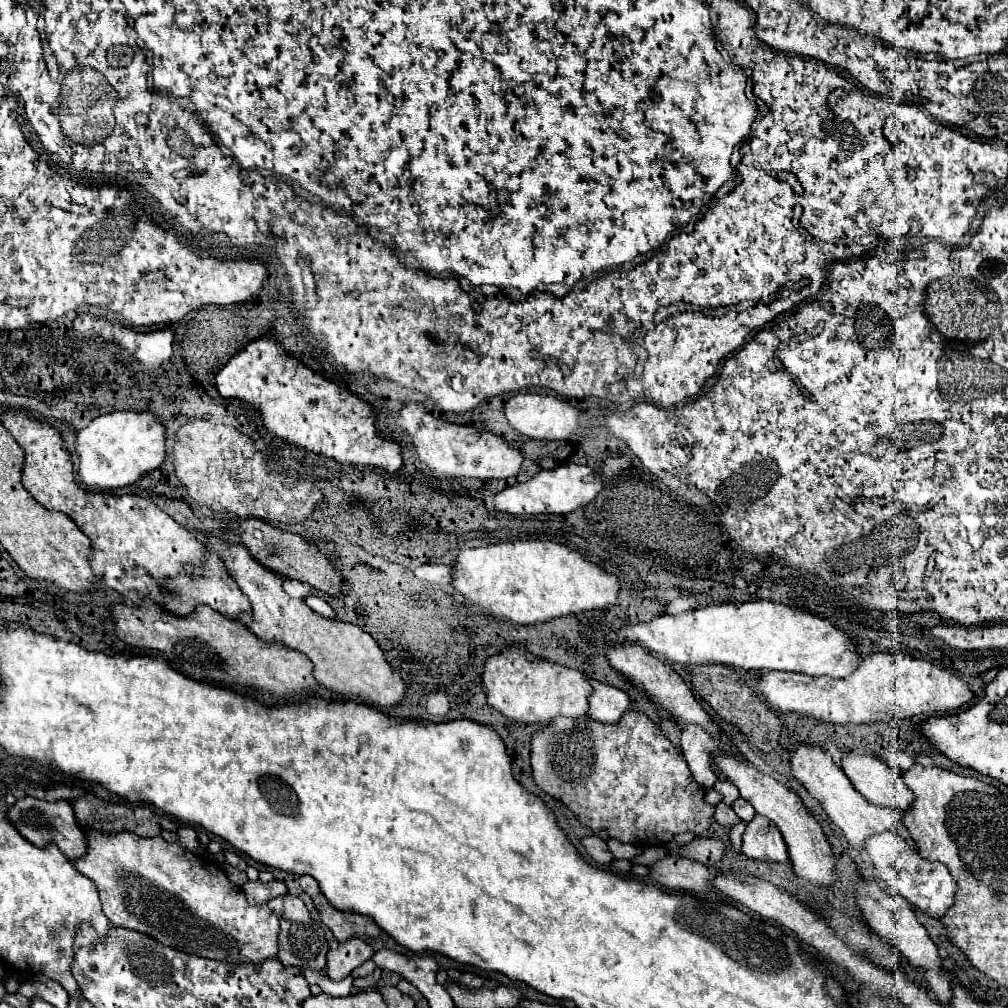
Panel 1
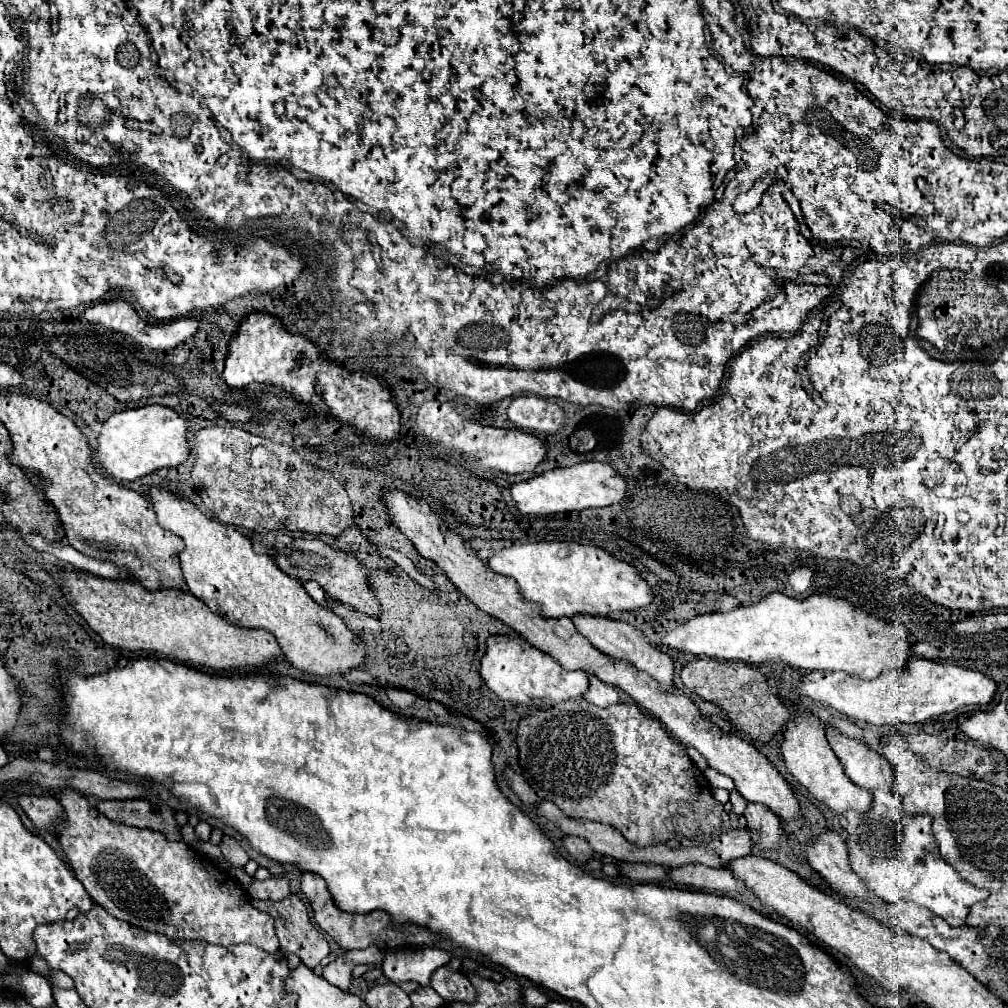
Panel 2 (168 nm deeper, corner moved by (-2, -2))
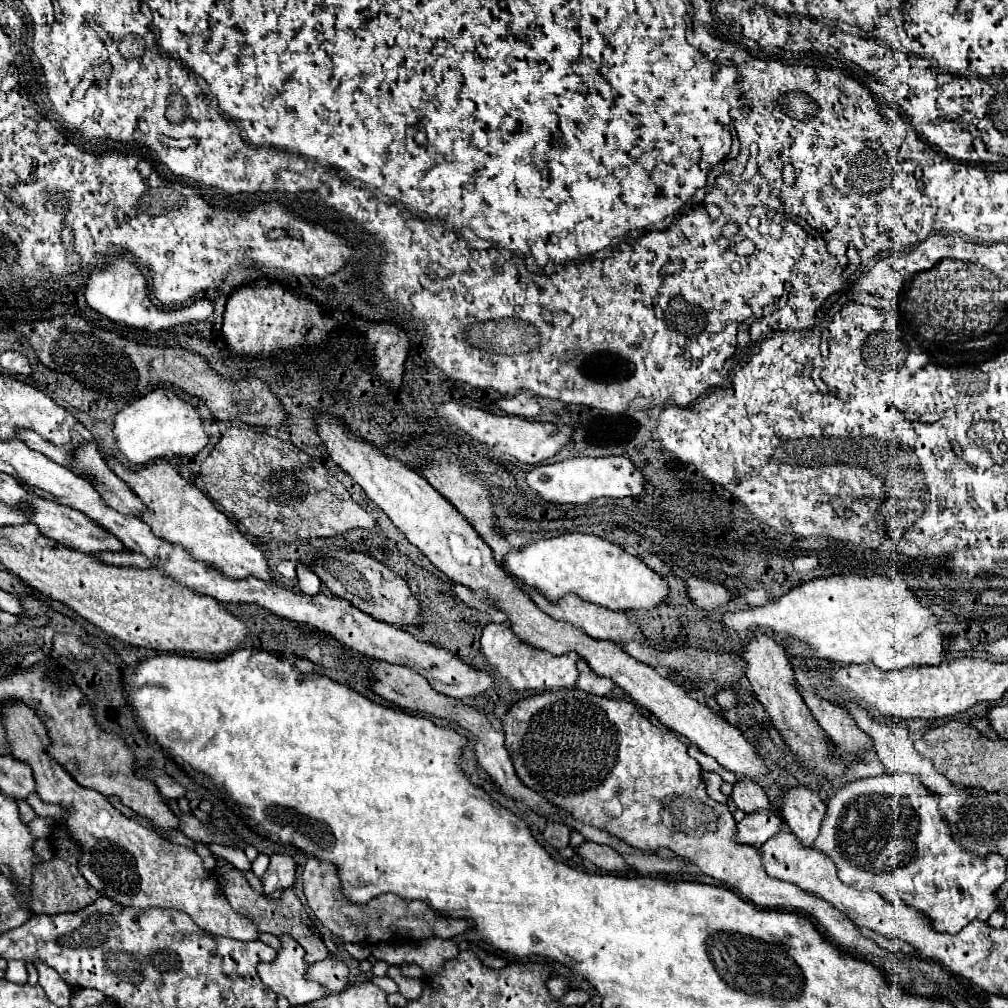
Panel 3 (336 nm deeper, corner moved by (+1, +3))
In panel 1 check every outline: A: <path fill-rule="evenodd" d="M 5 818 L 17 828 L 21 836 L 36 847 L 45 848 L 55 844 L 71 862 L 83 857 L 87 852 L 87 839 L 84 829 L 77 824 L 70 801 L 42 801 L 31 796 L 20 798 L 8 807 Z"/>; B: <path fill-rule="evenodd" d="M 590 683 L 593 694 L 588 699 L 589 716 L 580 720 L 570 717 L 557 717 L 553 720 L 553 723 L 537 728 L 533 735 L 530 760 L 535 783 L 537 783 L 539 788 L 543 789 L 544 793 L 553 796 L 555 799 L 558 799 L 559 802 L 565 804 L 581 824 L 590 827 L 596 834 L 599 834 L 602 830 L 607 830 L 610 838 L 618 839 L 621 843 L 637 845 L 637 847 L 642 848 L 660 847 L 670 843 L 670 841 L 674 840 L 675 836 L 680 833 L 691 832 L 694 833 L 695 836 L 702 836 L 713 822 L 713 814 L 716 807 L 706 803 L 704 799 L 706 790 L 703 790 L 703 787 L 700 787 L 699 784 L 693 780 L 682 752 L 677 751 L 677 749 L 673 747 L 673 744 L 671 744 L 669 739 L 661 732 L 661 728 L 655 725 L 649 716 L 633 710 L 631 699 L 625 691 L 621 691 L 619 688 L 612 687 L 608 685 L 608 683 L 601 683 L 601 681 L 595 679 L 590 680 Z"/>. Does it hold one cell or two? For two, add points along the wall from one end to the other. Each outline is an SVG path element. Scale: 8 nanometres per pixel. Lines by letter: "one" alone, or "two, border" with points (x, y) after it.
A: one
B: two, border (632, 708), (629, 708), (616, 722), (611, 723), (601, 722), (592, 718), (589, 714)

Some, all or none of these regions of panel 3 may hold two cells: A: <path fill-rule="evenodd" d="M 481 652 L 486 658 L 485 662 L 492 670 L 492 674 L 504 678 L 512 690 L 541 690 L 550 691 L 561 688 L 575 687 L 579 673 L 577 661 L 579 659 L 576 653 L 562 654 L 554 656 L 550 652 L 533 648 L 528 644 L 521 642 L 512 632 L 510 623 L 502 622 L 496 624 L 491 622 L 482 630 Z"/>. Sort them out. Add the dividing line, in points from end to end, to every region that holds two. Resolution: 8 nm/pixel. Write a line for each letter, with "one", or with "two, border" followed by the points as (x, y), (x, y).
A: one

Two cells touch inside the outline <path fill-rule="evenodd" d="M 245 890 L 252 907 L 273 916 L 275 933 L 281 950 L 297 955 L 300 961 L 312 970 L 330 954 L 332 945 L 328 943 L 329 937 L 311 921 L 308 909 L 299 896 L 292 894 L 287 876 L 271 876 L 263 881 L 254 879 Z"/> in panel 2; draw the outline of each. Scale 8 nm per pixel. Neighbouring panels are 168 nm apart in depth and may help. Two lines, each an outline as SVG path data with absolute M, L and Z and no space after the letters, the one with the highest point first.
M271 876L263 881L254 879L245 889L250 898L282 901L292 894L287 876Z
M291 894L282 901L268 901L249 897L248 902L255 909L273 916L275 933L277 934L281 950L286 950L288 953L297 955L300 961L312 970L332 951L332 945L328 943L329 937L311 921L308 909L299 896Z

